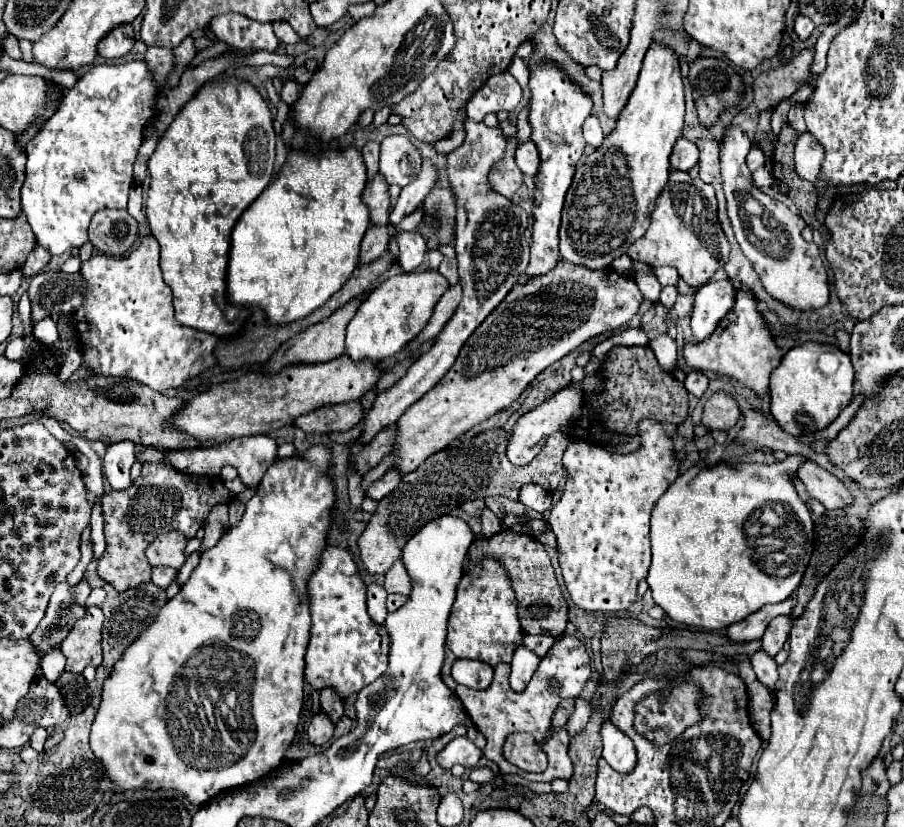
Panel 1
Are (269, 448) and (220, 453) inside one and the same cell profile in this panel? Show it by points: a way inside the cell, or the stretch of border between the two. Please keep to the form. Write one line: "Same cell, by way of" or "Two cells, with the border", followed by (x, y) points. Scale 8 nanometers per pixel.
Same cell, by way of (245, 452), (234, 460)

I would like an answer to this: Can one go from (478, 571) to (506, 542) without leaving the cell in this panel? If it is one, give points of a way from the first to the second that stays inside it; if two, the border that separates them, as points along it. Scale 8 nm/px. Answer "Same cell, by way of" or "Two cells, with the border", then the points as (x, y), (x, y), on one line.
Two cells, with the border (467, 563), (477, 562), (482, 557), (497, 557), (497, 560), (503, 563), (503, 566), (511, 575), (512, 585), (519, 601), (519, 622), (524, 633)

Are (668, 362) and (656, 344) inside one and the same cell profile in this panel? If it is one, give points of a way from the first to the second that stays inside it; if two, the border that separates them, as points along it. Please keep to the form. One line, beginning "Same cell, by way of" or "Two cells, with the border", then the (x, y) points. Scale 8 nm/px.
Same cell, by way of (662, 353)

